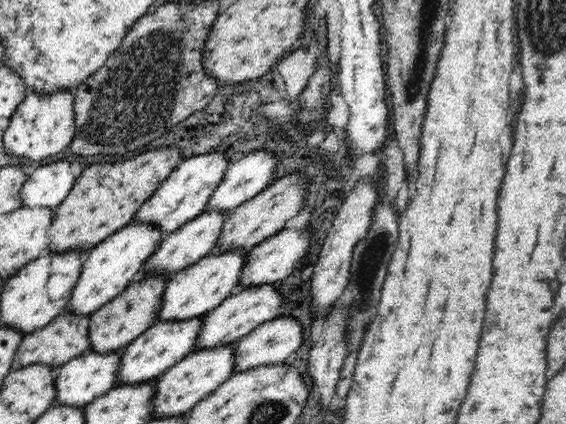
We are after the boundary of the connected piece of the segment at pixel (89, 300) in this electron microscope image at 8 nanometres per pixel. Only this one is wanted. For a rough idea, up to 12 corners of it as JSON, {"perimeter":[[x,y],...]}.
{"perimeter":[[132,220],[88,250],[68,309],[92,315],[165,235]]}

